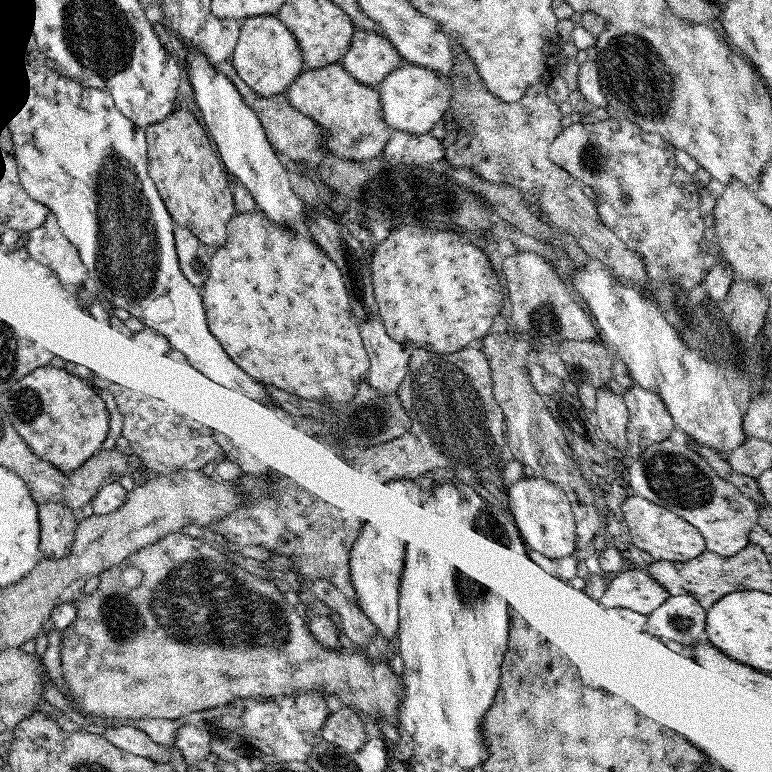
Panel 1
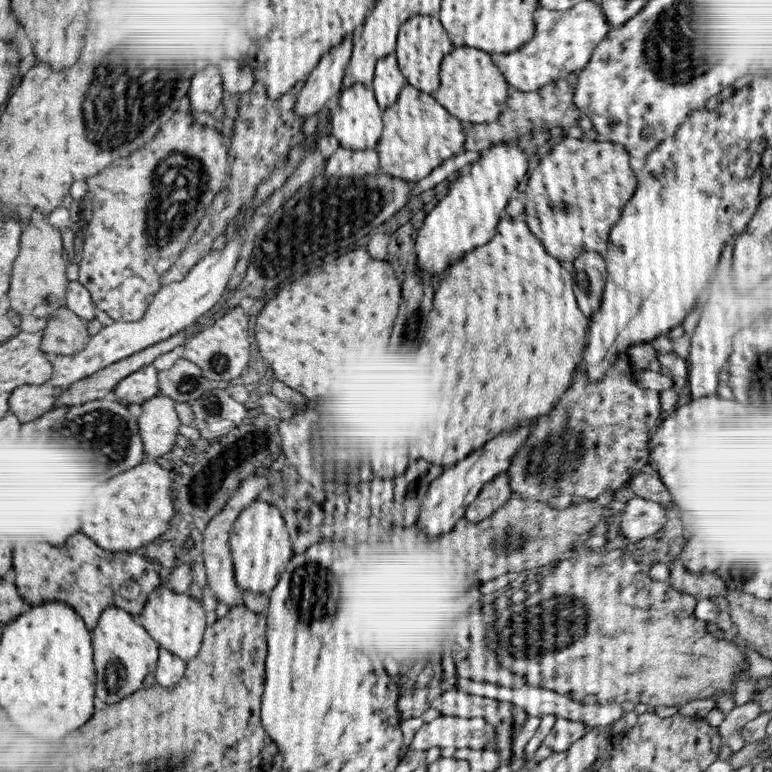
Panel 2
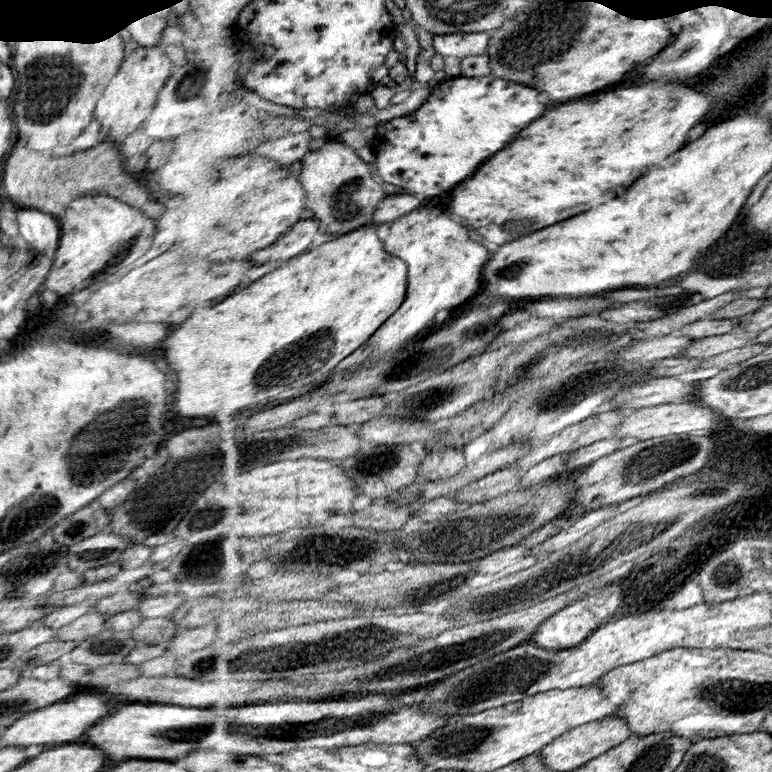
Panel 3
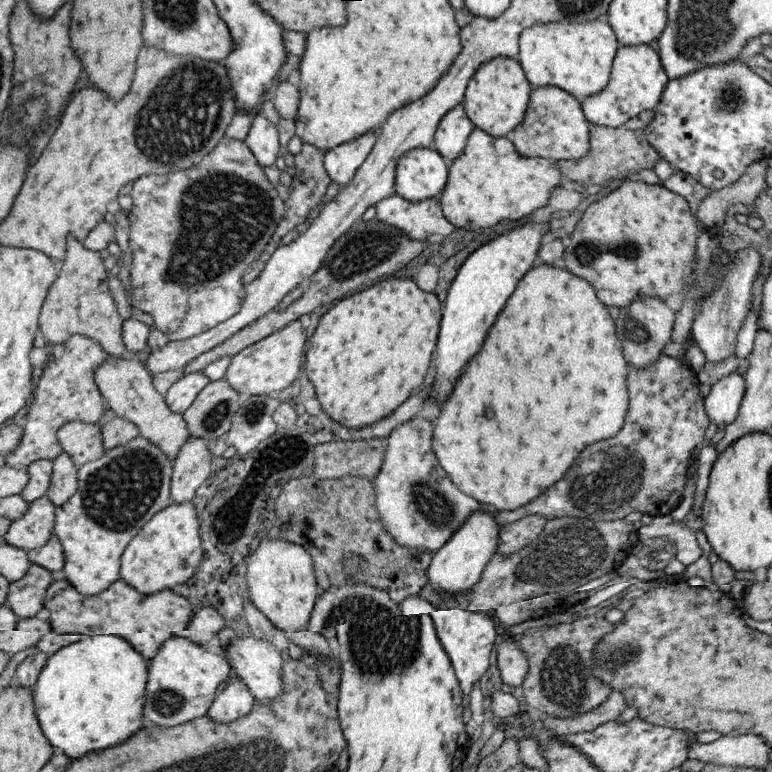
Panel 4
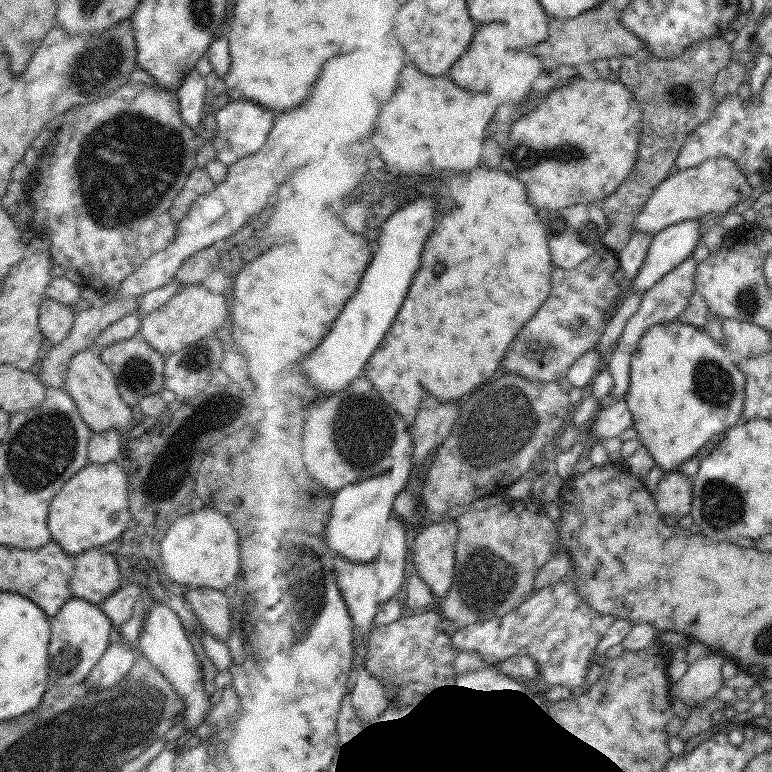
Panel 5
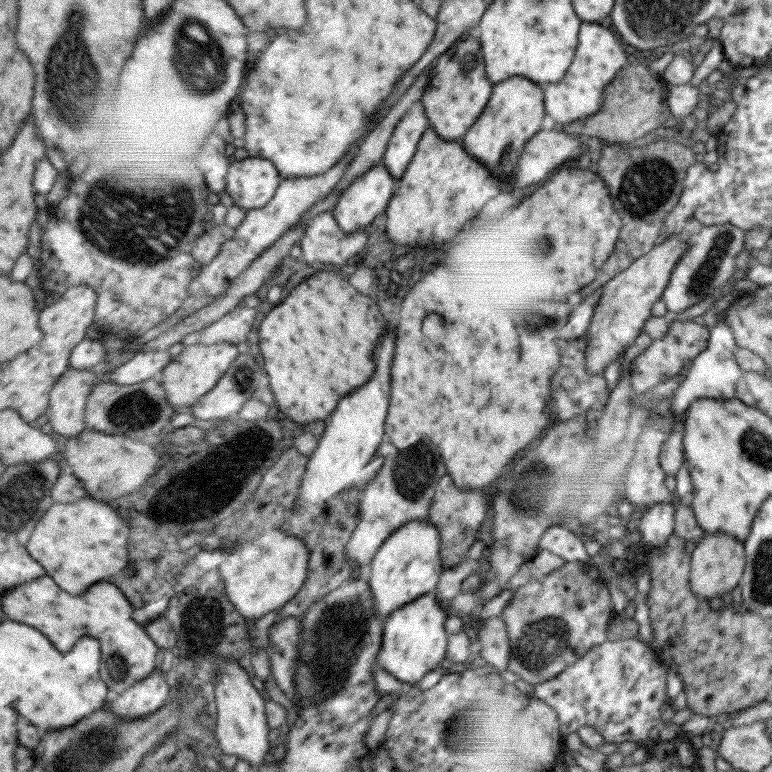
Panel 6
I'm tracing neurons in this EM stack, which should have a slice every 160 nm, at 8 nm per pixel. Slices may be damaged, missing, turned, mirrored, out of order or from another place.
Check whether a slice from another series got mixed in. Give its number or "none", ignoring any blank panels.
3

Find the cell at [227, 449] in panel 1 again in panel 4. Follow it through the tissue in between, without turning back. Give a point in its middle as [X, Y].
[514, 535]

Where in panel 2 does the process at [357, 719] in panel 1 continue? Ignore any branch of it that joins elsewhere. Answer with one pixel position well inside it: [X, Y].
[452, 734]

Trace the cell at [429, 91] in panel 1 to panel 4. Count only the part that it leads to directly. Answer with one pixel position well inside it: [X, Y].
[421, 173]

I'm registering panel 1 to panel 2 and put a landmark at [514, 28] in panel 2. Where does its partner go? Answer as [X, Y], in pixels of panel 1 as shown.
[216, 3]

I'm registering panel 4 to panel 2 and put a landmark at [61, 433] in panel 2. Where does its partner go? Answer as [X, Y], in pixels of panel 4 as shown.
[108, 471]

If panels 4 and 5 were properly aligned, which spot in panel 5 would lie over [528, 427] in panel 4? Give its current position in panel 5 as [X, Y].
[466, 299]

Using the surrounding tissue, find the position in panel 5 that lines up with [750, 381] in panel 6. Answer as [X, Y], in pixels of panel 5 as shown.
[716, 340]

